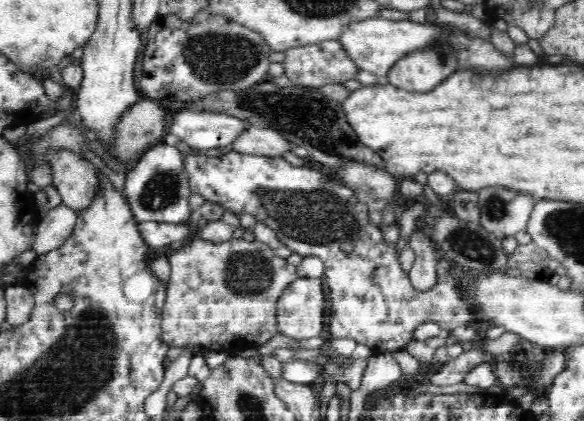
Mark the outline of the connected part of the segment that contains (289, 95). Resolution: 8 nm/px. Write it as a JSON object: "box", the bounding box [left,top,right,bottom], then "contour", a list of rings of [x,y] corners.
{"box":[184,80,386,167],"contour":[[[264,80],[240,90],[208,92],[204,96],[184,100],[184,104],[196,110],[227,114],[244,124],[273,128],[289,143],[304,146],[309,151],[307,156],[323,164],[335,164],[342,158],[349,158],[386,167],[381,156],[366,146],[346,123],[340,101],[324,96],[318,87],[278,86]]]}

